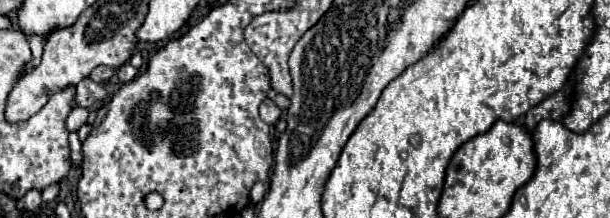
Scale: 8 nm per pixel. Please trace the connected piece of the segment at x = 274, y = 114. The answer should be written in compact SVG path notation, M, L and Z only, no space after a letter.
M264 99L264 103L260 105L260 117L264 123L268 125L274 125L278 119L280 119L282 111L276 107L276 103L272 99Z

